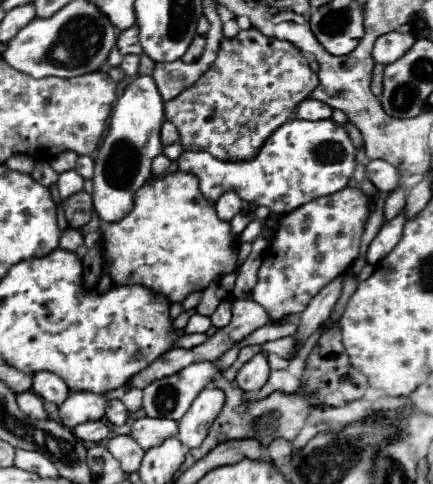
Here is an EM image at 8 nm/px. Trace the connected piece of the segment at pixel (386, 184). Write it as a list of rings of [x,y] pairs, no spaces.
[[[382,159],[370,161],[366,165],[366,169],[364,169],[364,177],[368,181],[372,181],[376,185],[376,189],[382,191],[382,193],[392,193],[400,183],[398,169],[394,165],[390,165],[390,163],[382,161]]]

